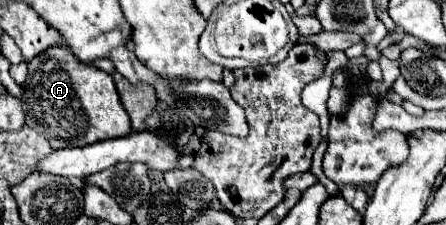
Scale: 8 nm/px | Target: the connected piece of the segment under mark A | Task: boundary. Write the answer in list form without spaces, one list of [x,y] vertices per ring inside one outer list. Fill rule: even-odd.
[[[65,43],[45,49],[41,55],[33,57],[27,67],[27,79],[21,83],[25,123],[43,135],[53,149],[85,147],[119,135],[125,137],[131,131],[113,77],[95,65],[79,61]]]

